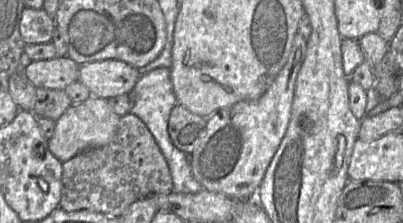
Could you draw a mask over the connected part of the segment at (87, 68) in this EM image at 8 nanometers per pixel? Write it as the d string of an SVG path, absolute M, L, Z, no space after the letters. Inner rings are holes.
M108 59L80 65L78 81L88 88L91 96L110 99L130 93L139 77L137 68Z

